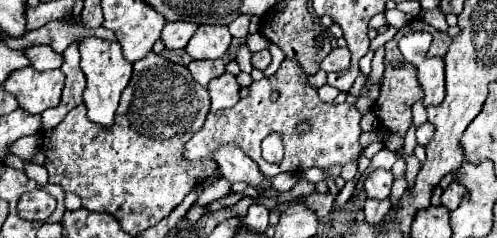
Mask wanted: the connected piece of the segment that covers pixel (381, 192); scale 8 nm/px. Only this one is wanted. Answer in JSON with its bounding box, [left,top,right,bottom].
[364,169,392,199]

